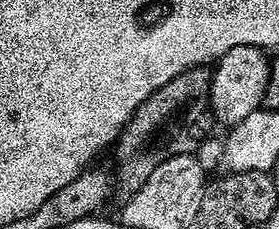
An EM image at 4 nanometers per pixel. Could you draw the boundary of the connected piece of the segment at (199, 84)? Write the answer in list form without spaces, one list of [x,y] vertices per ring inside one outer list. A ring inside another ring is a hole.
[[[196,65],[190,67],[188,71],[179,73],[179,77],[175,77],[171,81],[167,81],[167,85],[163,85],[159,89],[155,89],[141,102],[135,109],[133,116],[129,118],[123,130],[116,136],[117,143],[117,175],[115,171],[115,187],[122,191],[122,196],[128,197],[134,195],[143,185],[143,181],[147,181],[147,177],[151,177],[153,172],[164,159],[168,159],[171,155],[188,155],[194,150],[193,143],[197,143],[212,127],[215,127],[213,117],[213,108],[209,106],[209,80],[211,71],[208,66]]]

